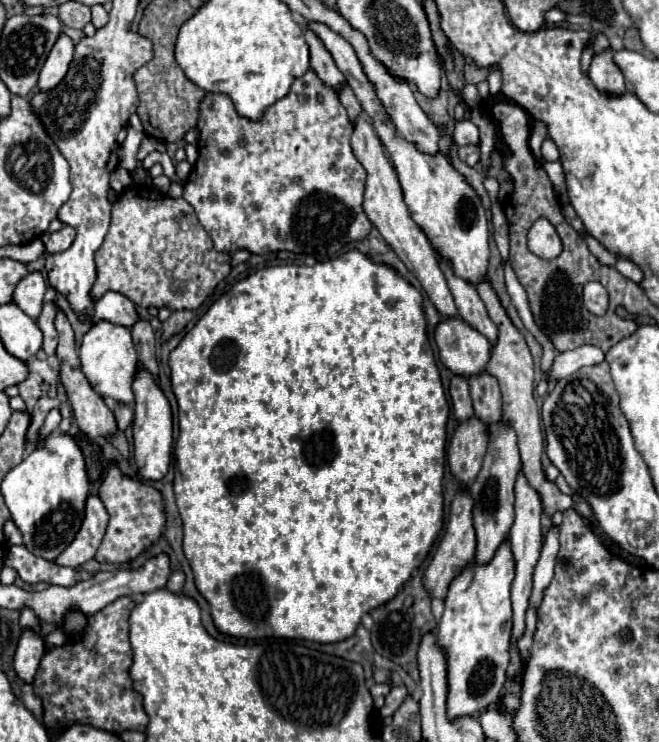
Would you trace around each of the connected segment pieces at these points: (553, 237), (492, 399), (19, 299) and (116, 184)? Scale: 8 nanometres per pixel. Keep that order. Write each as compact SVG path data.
M540 218L530 228L530 232L528 232L528 250L534 252L540 258L556 258L560 254L562 242L560 242L554 226L546 218Z
M478 372L468 378L468 384L474 402L474 414L480 414L486 424L498 422L502 418L502 398L496 378L488 372Z
M32 270L28 272L28 276L24 276L16 290L14 290L14 302L30 316L30 318L38 318L40 310L42 310L42 298L46 292L46 280L42 276L42 272Z
M116 168L110 176L110 186L116 190L116 192L124 192L128 186L132 184L132 176L128 170L124 168Z

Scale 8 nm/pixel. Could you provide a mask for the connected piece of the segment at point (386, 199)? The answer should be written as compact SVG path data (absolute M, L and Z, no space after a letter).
M358 116L354 122L354 132L352 132L350 144L352 144L354 156L360 160L360 164L368 172L366 192L364 192L364 212L368 214L370 222L378 228L382 238L394 248L394 252L400 256L400 260L406 264L406 268L416 274L416 278L420 280L422 288L426 290L426 294L432 300L432 304L436 306L436 310L442 316L444 314L458 314L458 310L454 306L454 298L446 286L446 278L438 266L434 248L432 248L428 236L424 234L424 230L412 220L410 210L404 202L404 194L402 194L402 188L398 182L398 174L396 174L394 166L390 164L388 156L384 154L382 142L376 136L376 130L372 130L372 124L366 122L362 116Z

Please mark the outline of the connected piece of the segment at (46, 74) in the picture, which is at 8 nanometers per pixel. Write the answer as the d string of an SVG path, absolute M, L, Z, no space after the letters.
M62 34L58 38L56 46L52 48L50 56L46 58L42 70L40 70L38 88L42 92L56 88L64 80L64 76L68 72L68 66L72 62L72 54L74 54L74 44L72 44L72 40L66 34Z

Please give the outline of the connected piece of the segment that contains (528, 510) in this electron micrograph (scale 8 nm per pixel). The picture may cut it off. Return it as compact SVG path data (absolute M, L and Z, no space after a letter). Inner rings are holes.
M520 470L518 478L516 478L516 502L514 502L514 524L510 530L510 544L512 544L512 552L514 552L514 560L516 560L516 578L512 582L512 610L514 610L514 630L512 630L512 660L510 660L510 668L508 668L508 680L504 684L504 708L502 710L514 710L520 706L520 692L518 692L518 684L512 682L512 676L520 670L520 660L516 658L516 638L520 638L520 634L524 634L524 614L528 608L528 598L532 592L532 570L540 558L540 546L542 546L542 528L540 528L540 516L542 516L542 500L540 494L528 484L524 472Z

